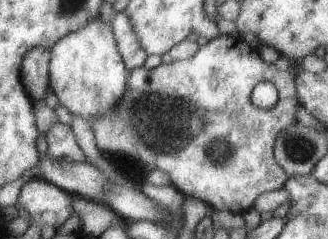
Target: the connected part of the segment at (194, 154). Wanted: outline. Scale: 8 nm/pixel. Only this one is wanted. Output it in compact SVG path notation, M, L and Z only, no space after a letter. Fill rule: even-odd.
M235 35L214 37L186 60L162 63L153 69L145 66L133 68L118 106L91 120L97 147L101 153L124 152L138 158L150 170L167 172L173 185L189 200L207 203L213 210L228 210L242 215L255 208L259 195L286 184L288 176L275 162L274 145L282 130L298 122L297 70L296 65L288 70L276 68L244 38ZM266 81L272 82L279 92L278 102L272 110L258 108L250 100L254 86Z

